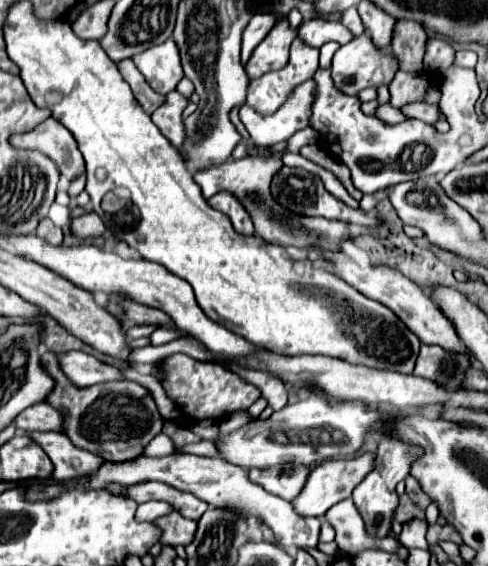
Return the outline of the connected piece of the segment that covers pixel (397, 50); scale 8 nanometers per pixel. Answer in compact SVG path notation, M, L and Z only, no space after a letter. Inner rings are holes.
M399 19L393 29L391 51L397 55L401 69L405 71L421 71L423 69L423 49L425 49L427 33L421 23Z

